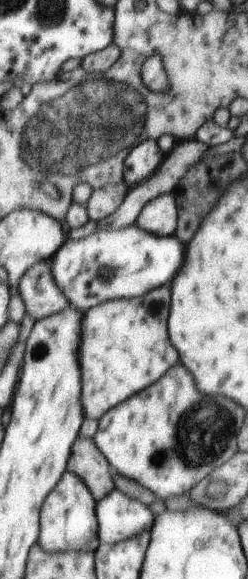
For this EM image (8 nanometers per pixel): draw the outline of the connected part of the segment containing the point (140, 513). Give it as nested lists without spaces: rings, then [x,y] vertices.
[[[116,488],[104,499],[96,500],[96,512],[100,544],[115,544],[150,532],[156,521],[146,504]]]

